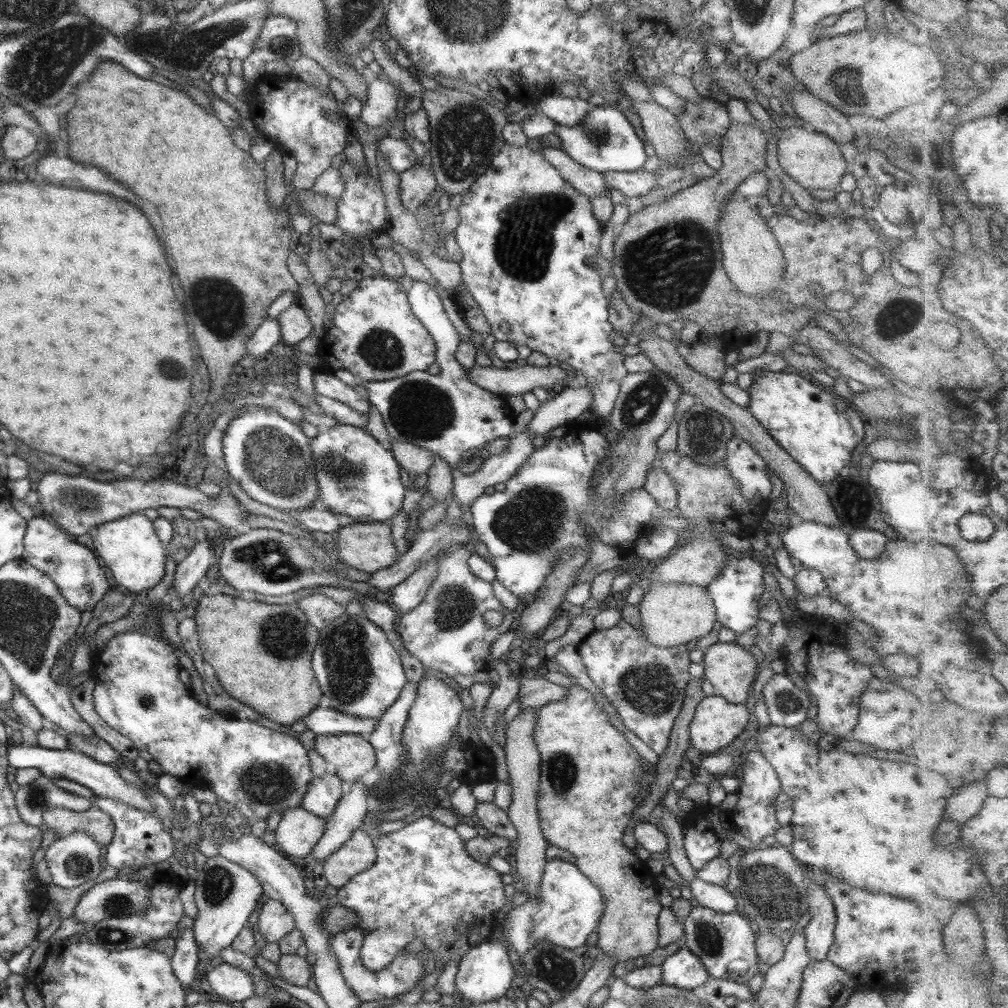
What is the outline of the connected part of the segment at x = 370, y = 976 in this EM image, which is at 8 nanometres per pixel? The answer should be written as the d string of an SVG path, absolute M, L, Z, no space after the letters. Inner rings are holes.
M359 926L340 931L338 934L329 936L329 948L339 964L339 971L346 981L347 987L353 992L361 1002L372 1002L381 998L397 998L406 992L412 992L417 986L417 982L426 975L424 972L425 960L422 960L418 950L413 946L407 946L399 952L384 970L380 972L370 972L364 965L360 956L361 944L364 942L364 932ZM409 947L413 952L408 954Z

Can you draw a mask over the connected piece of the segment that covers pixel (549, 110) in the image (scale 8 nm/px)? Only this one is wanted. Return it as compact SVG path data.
M549 93L539 98L537 107L556 124L578 126L588 116L592 105L584 94L569 98L560 93Z

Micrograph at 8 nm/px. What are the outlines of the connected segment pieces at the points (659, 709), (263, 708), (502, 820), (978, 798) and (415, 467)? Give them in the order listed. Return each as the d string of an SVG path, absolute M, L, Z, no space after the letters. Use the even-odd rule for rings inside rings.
M622 619L613 628L590 634L578 645L577 649L589 679L612 703L615 711L620 715L624 727L628 728L628 731L632 732L658 756L662 756L668 748L676 717L683 707L686 685L692 678L688 672L691 661L686 644L668 648L650 645L648 637L644 636L644 630L640 631Z
M199 593L196 602L194 620L200 639L199 646L204 653L204 660L216 670L216 676L220 678L220 684L228 695L261 716L288 727L324 704L324 696L310 662L320 639L319 630L310 625L300 608L294 604L264 604L248 598L233 598L223 593L214 596Z
M477 803L475 816L480 820L488 832L496 837L506 838L516 842L518 838L517 828L512 824L505 809L498 808L494 803Z
M985 777L979 783L964 785L951 798L945 820L967 823L983 809L990 795L988 780Z
M395 439L389 446L398 464L407 470L411 476L426 474L434 464L435 456L425 448Z

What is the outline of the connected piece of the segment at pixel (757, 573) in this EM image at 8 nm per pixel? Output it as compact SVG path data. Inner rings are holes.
M730 553L725 558L725 565L716 575L716 578L704 587L714 602L718 622L722 627L732 630L738 637L755 627L760 620L758 606L766 589L762 579L763 573L760 562L754 556L736 558Z

